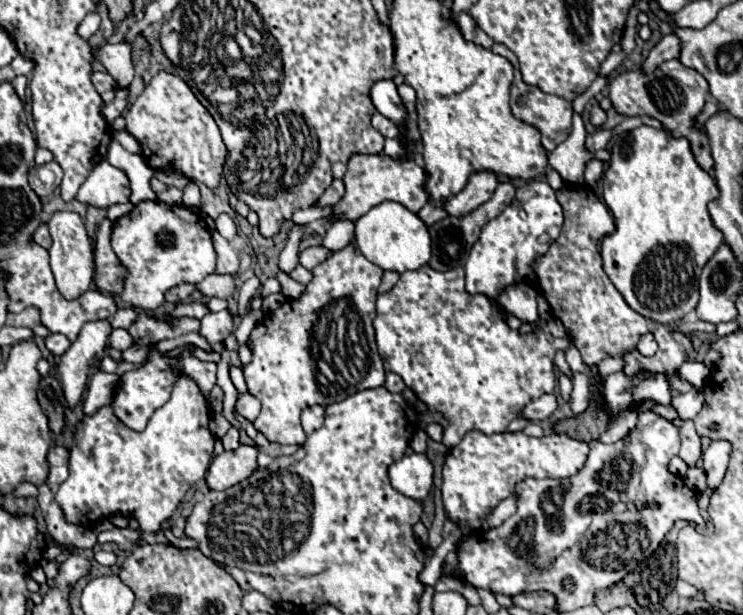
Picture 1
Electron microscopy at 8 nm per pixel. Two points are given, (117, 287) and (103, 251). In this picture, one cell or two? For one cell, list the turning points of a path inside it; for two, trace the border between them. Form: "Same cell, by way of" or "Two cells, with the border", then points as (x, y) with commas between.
Same cell, by way of (102, 270)

